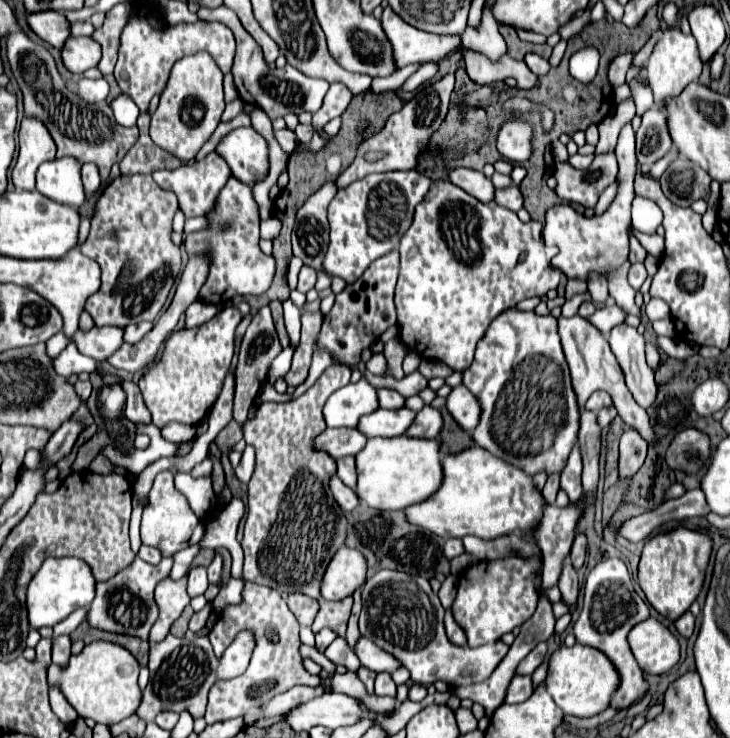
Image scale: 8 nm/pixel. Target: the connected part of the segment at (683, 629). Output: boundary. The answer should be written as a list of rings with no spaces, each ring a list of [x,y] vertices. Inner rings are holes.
[[[686,612],[680,620],[676,620],[676,630],[684,638],[692,636],[692,632],[694,632],[694,616],[692,616],[692,612]]]

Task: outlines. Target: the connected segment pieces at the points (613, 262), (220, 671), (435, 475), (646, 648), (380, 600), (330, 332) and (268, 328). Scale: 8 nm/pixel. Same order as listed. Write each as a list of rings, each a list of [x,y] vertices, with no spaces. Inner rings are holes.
[[[628,122],[626,126],[622,126],[620,136],[618,136],[618,144],[616,144],[616,158],[618,158],[618,196],[614,198],[614,202],[610,204],[610,208],[602,214],[602,216],[590,216],[586,218],[584,214],[578,214],[572,206],[566,204],[558,204],[554,208],[548,210],[546,214],[546,226],[544,226],[544,242],[548,246],[558,246],[558,254],[552,258],[552,264],[556,268],[560,268],[568,278],[580,278],[586,280],[590,270],[612,270],[618,268],[622,262],[628,260],[628,226],[630,226],[630,204],[634,198],[634,178],[636,178],[636,154],[634,154],[634,130],[632,124]]]
[[[242,632],[242,636],[238,636],[238,640],[230,644],[230,648],[224,652],[224,656],[218,662],[212,652],[208,636],[198,636],[190,642],[186,638],[174,638],[172,634],[168,634],[162,642],[150,642],[150,654],[148,654],[150,682],[144,690],[144,700],[136,714],[144,720],[148,718],[152,720],[162,710],[174,710],[174,712],[188,710],[194,718],[204,716],[208,690],[212,688],[214,680],[218,678],[228,680],[240,676],[246,670],[246,664],[250,662],[252,648],[254,648],[254,638],[250,636],[250,632]],[[198,650],[204,652],[202,658],[198,658],[198,654],[194,656],[194,652]],[[176,652],[178,652],[178,660],[176,660]]]
[[[396,436],[390,440],[368,440],[356,454],[356,496],[362,504],[376,510],[404,510],[432,496],[442,482],[440,444],[436,438],[422,440],[410,436]]]
[[[656,618],[638,622],[628,634],[630,650],[646,674],[664,674],[680,660],[676,636]]]
[[[380,570],[366,580],[362,588],[360,634],[392,654],[410,672],[410,680],[422,686],[430,686],[436,680],[442,680],[448,686],[482,682],[490,678],[508,652],[508,646],[502,640],[476,650],[452,644],[444,632],[444,608],[432,592],[430,582],[422,576],[396,570]]]
[[[398,250],[388,252],[386,256],[372,262],[372,266],[358,278],[354,284],[348,284],[340,294],[328,316],[324,316],[322,330],[318,334],[318,344],[328,348],[336,360],[356,366],[360,362],[360,352],[380,338],[380,334],[396,324],[394,308],[394,288],[398,280],[400,256]]]
[[[260,308],[256,312],[256,316],[252,318],[244,340],[242,340],[242,348],[240,348],[240,360],[236,366],[236,394],[234,394],[234,420],[238,424],[242,424],[248,418],[248,410],[254,404],[254,398],[258,394],[258,390],[262,388],[262,384],[266,382],[266,370],[270,366],[270,362],[280,354],[282,346],[278,342],[276,330],[274,330],[274,322],[270,316],[270,310]]]

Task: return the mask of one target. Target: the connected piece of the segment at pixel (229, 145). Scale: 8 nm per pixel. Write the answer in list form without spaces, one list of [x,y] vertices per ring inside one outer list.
[[[254,128],[232,130],[218,142],[216,152],[226,160],[232,176],[248,186],[268,174],[268,144]]]

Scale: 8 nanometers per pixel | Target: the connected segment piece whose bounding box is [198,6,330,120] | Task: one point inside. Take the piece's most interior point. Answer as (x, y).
(278, 92)

